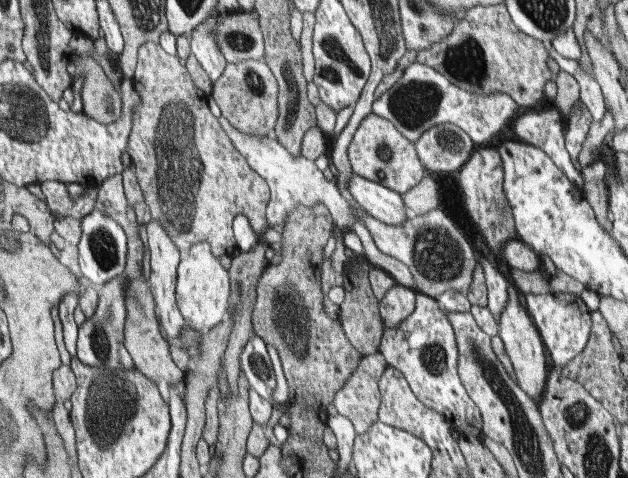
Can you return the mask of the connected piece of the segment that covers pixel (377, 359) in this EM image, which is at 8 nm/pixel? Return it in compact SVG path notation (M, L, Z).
M381 353L364 355L360 359L359 366L354 374L350 375L343 387L335 392L334 406L340 414L351 421L357 435L367 432L373 423L379 420L380 406L384 402L380 391L380 380L388 366L389 361Z

